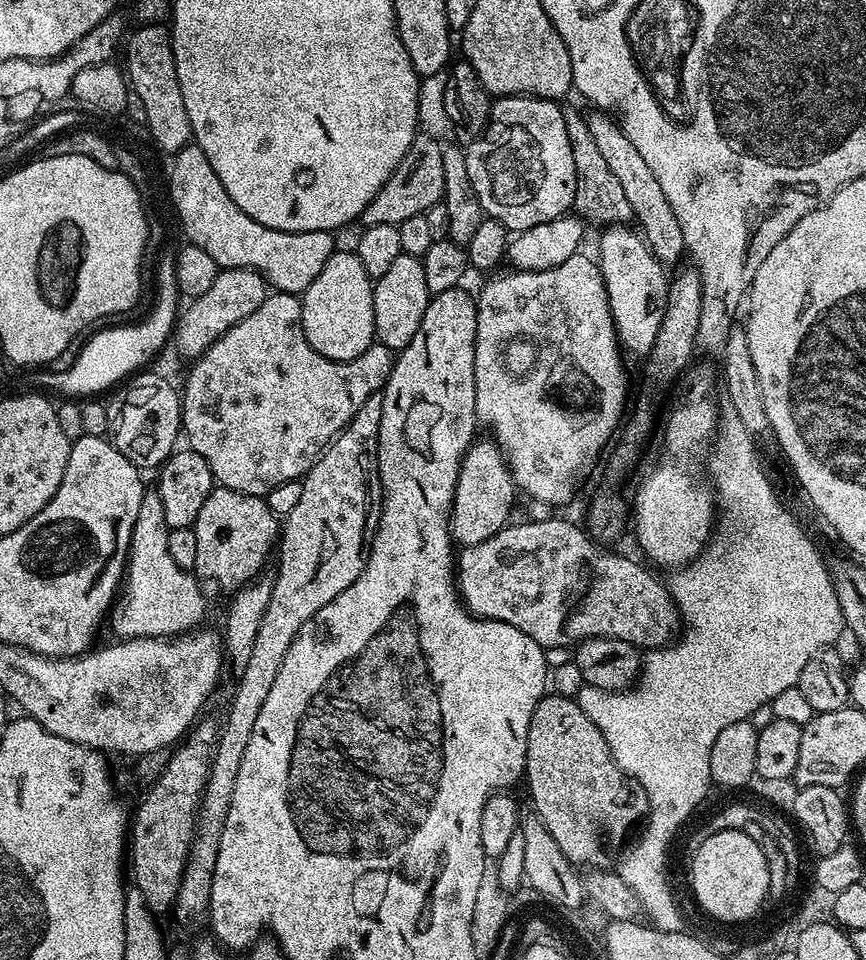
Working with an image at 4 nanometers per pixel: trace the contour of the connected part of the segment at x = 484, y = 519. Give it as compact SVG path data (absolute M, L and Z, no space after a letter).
M491 438L479 440L469 444L467 452L464 453L464 461L460 463L448 523L453 541L460 546L486 542L486 538L494 538L494 534L498 534L498 530L502 530L513 519L512 503L515 502L516 496L518 497L516 483L504 460L502 450Z

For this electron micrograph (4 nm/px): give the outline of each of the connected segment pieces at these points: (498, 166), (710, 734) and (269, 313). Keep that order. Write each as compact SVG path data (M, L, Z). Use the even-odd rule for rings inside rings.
M502 96L492 105L492 113L488 115L486 137L492 144L500 144L484 160L484 144L476 138L472 145L466 148L466 171L470 174L470 182L474 186L474 194L478 194L480 205L491 219L500 223L509 233L525 232L530 226L542 226L542 222L550 222L559 216L569 215L570 209L576 202L576 175L574 174L574 153L570 150L570 134L566 134L566 122L562 118L562 107L555 100L543 100L537 96Z
M729 402L721 403L718 431L711 445L712 457L708 460L718 519L703 552L671 573L670 591L680 609L684 627L682 635L671 646L643 653L642 671L638 677L640 692L607 692L584 686L574 696L590 722L598 726L602 738L610 746L616 765L629 776L634 776L648 795L644 837L628 857L623 857L622 875L640 903L643 915L649 916L647 919L653 928L667 929L675 925L672 923L680 916L672 898L672 888L660 873L660 863L664 860L664 847L671 842L680 823L703 802L708 788L713 787L710 749L714 746L714 738L718 738L726 726L747 720L759 708L771 705L782 690L797 687L806 662L810 662L810 658L823 648L833 647L837 643L835 640L846 632L842 606L838 606L829 565L824 564L819 550L804 533L803 526L776 497L767 474L760 469L755 442L754 436L742 426L734 406Z
M273 291L264 299L262 306L258 306L258 310L250 314L250 318L242 318L242 322L226 330L226 334L218 338L218 342L214 342L204 353L191 361L192 369L189 370L188 377L184 380L184 388L182 384L183 439L185 441L188 439L187 447L197 452L206 462L206 466L210 466L212 479L219 487L238 490L251 496L267 497L268 492L290 483L291 480L299 481L310 471L312 463L323 454L324 449L332 443L332 439L348 425L350 418L354 418L354 414L358 414L362 402L366 402L366 398L377 395L383 389L384 383L388 381L388 375L392 373L393 363L393 349L379 342L373 342L366 351L358 354L358 358L353 360L331 360L318 354L318 350L308 345L306 334L302 330L300 296L290 292Z

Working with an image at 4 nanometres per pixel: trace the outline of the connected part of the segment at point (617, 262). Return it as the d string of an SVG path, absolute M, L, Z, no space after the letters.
M608 226L603 229L604 232L600 236L600 256L598 255L598 263L600 266L600 274L604 279L604 286L608 291L608 305L612 311L612 321L616 327L616 336L620 339L623 351L625 353L633 352L634 355L640 356L640 358L647 357L648 351L654 346L654 338L658 338L658 326L662 326L662 314L663 310L660 308L660 279L666 275L665 265L661 264L653 252L648 249L648 243L643 238L643 235L639 231L633 230L631 232L628 226Z

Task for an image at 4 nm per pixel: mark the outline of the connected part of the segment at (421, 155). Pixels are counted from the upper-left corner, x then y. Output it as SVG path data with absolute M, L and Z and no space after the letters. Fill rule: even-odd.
M417 134L414 142L410 142L410 150L398 162L394 174L386 178L382 190L374 194L370 206L366 206L360 215L359 223L364 228L370 226L386 226L387 224L400 225L406 218L423 216L431 213L431 208L441 203L444 199L444 183L446 178L442 171L442 154L444 148L432 136Z

